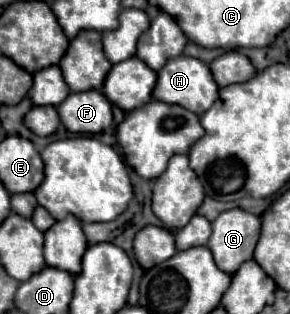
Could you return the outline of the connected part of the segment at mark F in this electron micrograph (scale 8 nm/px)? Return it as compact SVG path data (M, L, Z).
M75 92L57 106L63 126L73 134L99 134L111 126L111 102L99 92Z

